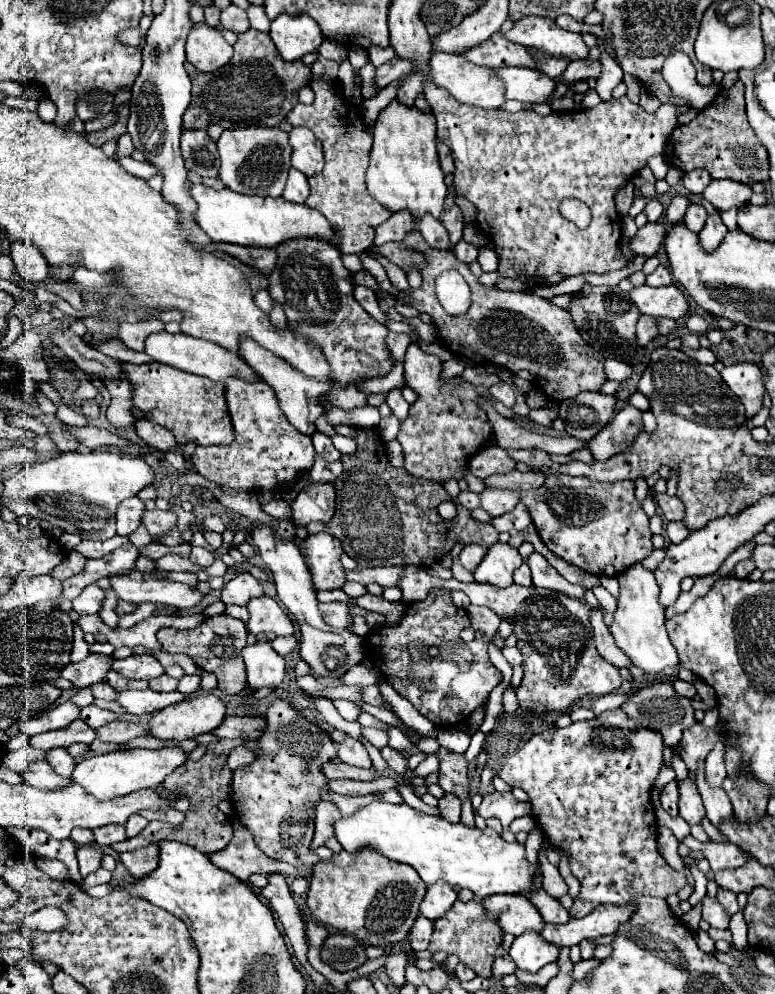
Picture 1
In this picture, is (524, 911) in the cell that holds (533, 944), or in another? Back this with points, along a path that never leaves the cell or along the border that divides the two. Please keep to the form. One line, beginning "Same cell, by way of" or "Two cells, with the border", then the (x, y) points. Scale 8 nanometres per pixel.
Two cells, with the border (516, 936), (520, 936), (520, 934), (524, 934), (524, 932), (527, 931), (541, 933)

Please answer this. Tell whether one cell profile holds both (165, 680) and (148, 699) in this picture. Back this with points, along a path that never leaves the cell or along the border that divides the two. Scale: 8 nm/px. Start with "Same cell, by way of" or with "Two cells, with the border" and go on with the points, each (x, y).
Two cells, with the border (149, 687), (152, 690), (155, 690), (156, 692), (165, 693), (175, 692), (177, 690)

